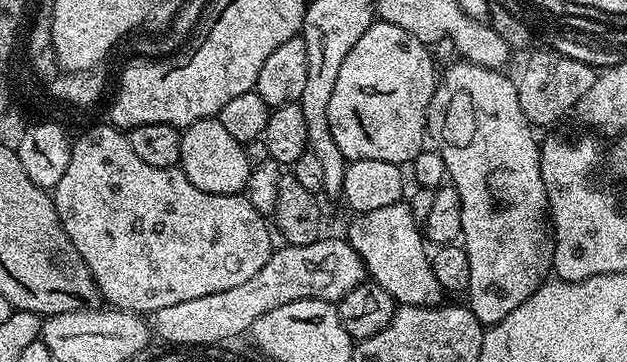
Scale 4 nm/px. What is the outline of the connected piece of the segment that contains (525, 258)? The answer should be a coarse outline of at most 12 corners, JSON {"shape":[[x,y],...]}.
{"shape":[[457,61],[425,118],[483,325],[555,267],[539,139],[504,70]]}

